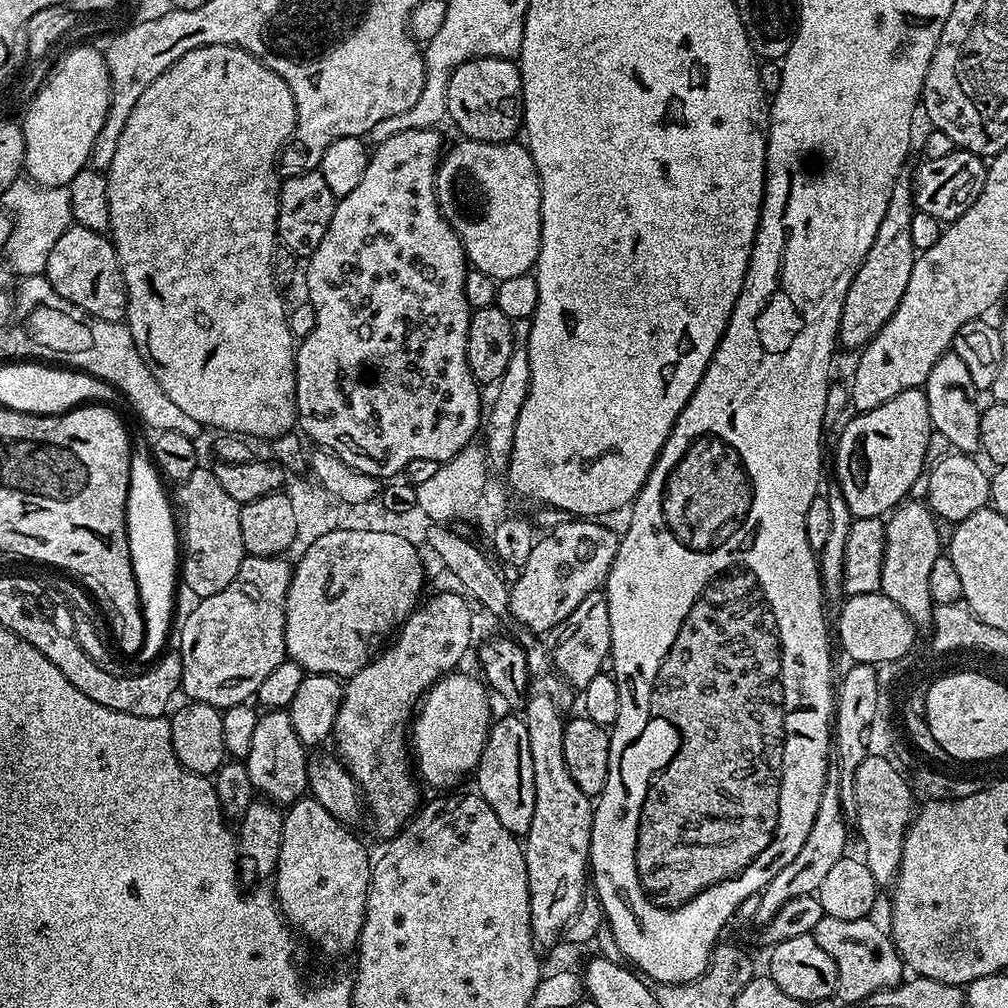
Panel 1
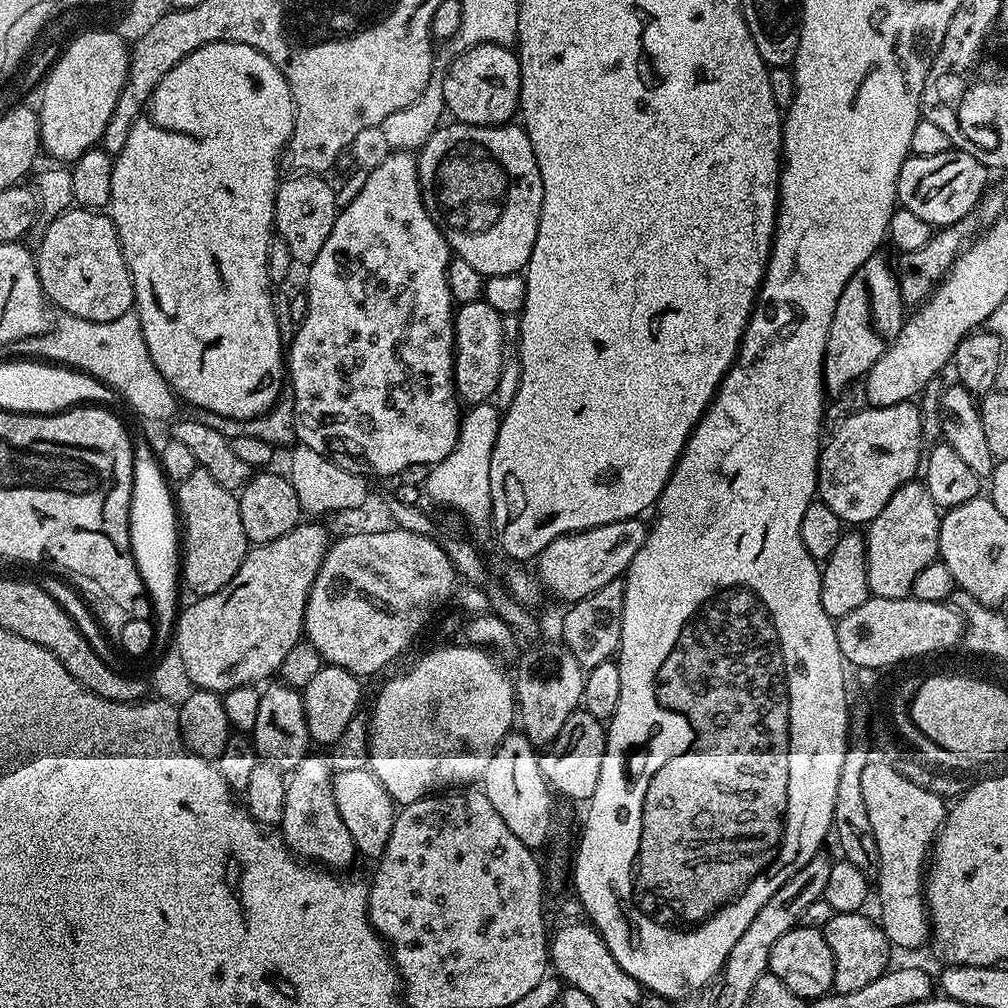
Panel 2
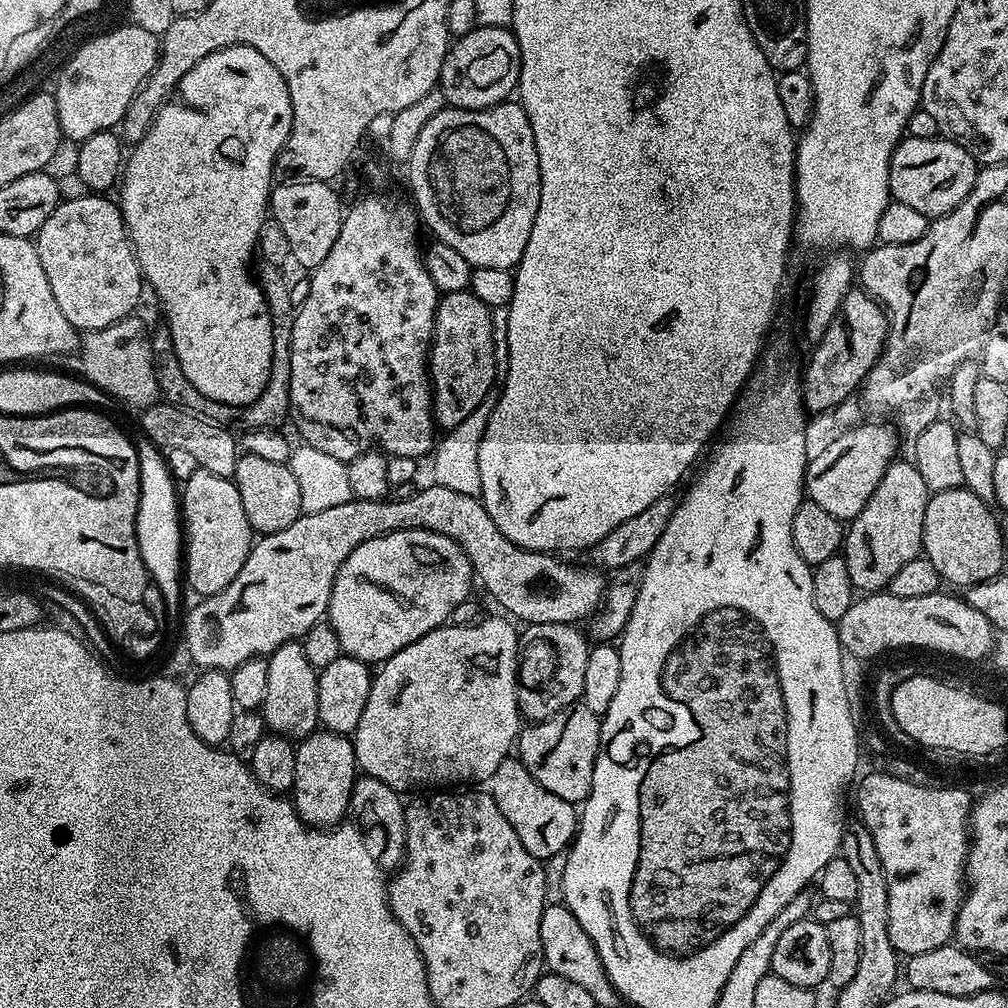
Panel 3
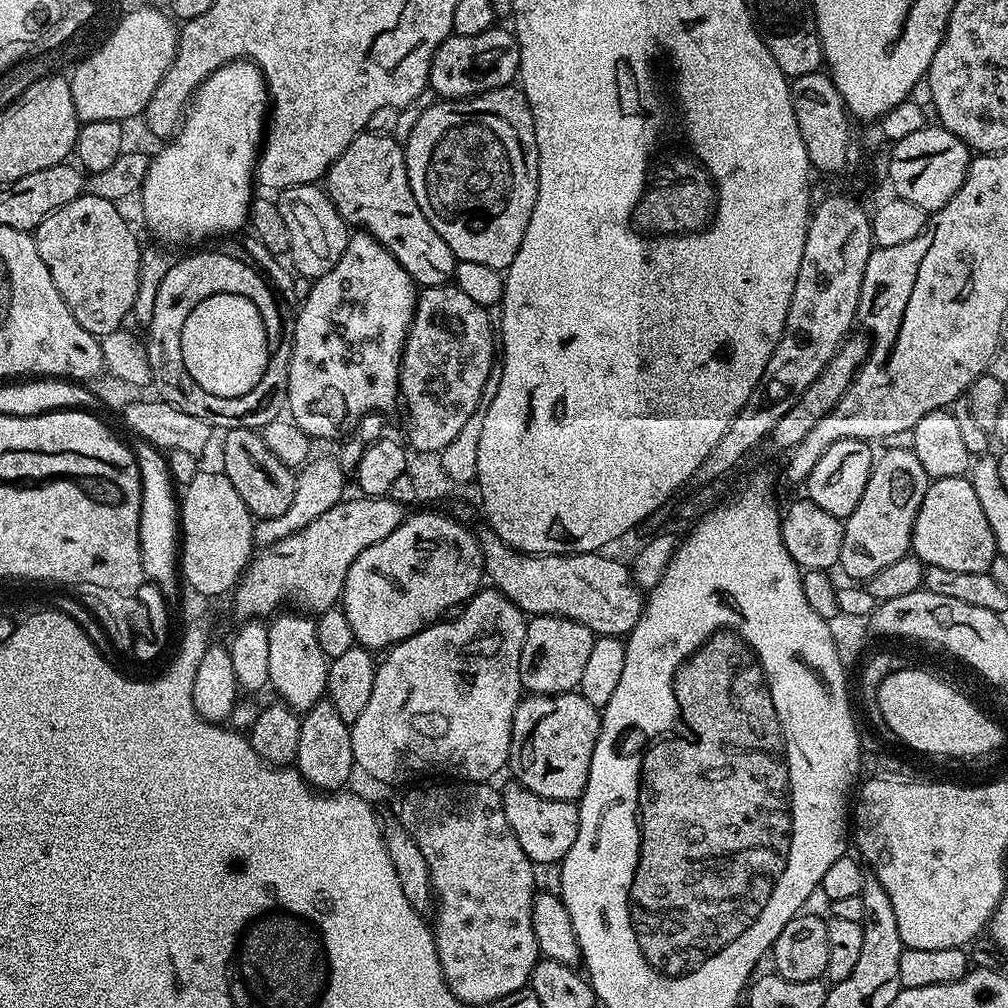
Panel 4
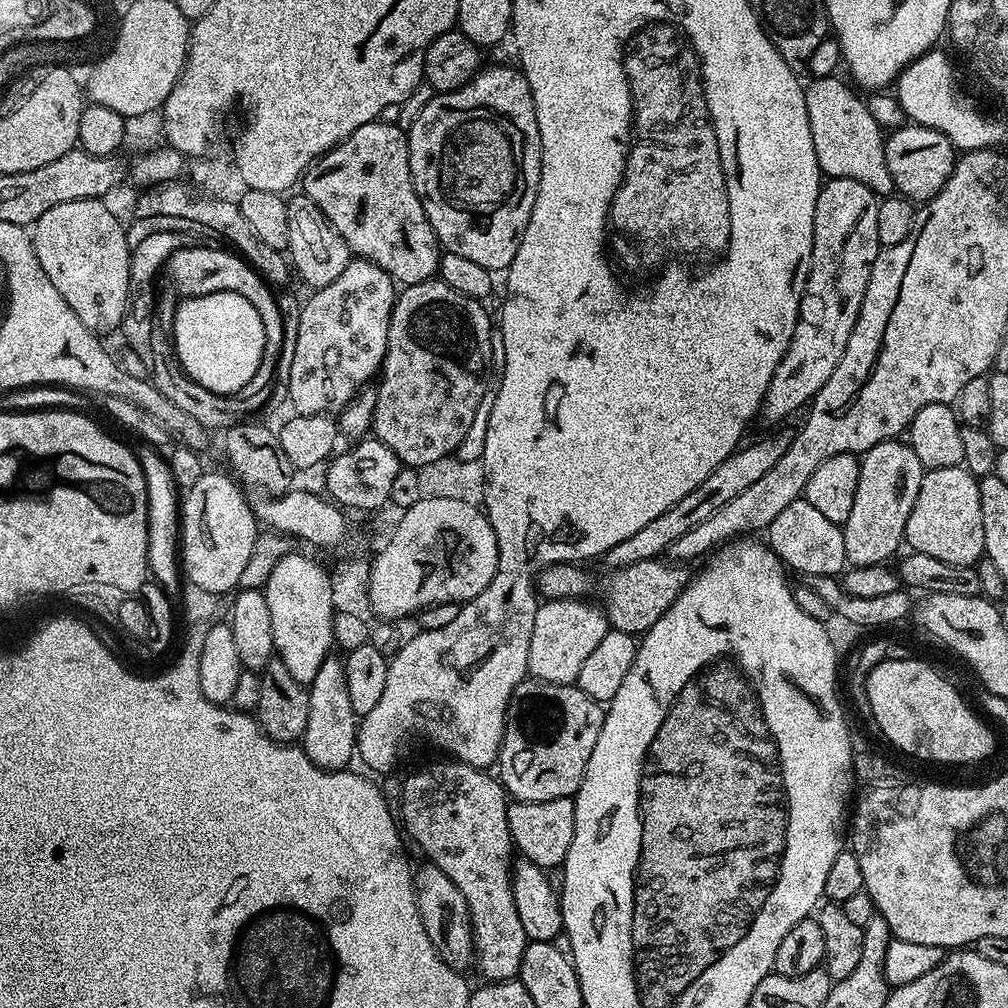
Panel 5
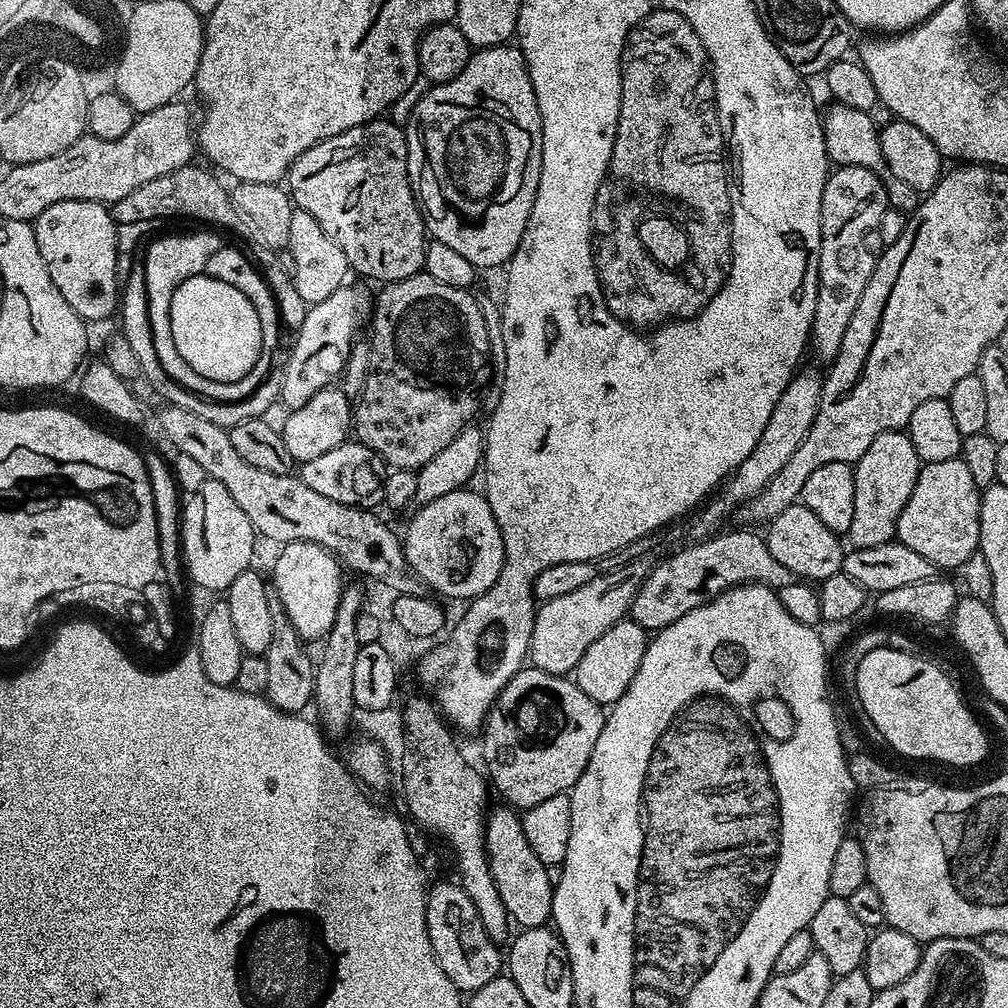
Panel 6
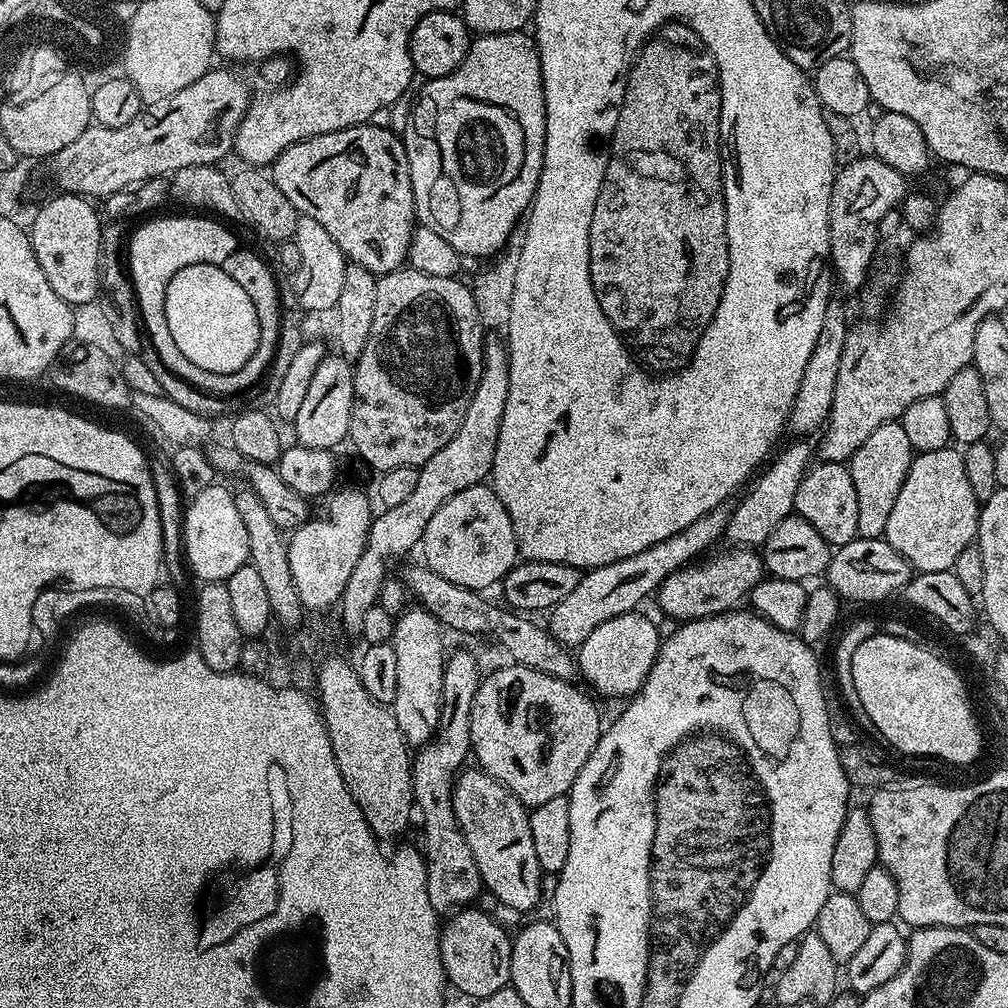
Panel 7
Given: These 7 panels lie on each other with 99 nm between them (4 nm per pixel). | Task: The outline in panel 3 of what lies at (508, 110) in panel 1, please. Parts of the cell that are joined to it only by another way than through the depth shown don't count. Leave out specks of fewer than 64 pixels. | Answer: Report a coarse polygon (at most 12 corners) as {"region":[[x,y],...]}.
{"region":[[508,28],[451,41],[438,85],[445,105],[483,112],[520,83]]}

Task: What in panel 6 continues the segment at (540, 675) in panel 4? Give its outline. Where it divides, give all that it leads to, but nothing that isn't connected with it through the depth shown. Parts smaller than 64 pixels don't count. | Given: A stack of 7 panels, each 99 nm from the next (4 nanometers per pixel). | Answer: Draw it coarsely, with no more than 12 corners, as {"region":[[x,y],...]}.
{"region":[[647,559],[601,572],[532,617],[531,667],[575,673],[631,613]]}

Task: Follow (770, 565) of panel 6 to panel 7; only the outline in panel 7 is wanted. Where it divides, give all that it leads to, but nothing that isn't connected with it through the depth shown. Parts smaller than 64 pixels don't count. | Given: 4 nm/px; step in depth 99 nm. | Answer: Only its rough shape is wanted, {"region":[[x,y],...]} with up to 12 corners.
{"region":[[753,549],[680,568],[657,589],[676,621],[731,611],[764,578]]}

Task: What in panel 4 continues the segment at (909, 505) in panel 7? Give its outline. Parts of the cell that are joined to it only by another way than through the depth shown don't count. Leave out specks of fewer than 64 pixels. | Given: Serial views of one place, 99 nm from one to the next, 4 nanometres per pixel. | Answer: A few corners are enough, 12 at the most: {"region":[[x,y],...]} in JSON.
{"region":[[968,476],[929,483],[911,551],[988,571],[996,539]]}

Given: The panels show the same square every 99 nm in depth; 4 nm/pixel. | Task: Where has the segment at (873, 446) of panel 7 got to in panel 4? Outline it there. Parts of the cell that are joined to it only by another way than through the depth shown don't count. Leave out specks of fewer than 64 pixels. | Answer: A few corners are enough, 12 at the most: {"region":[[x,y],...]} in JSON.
{"region":[[911,447],[875,457],[843,521],[839,571],[909,555],[930,478]]}

